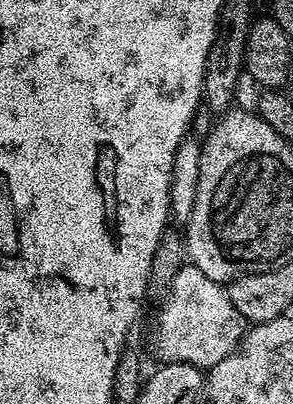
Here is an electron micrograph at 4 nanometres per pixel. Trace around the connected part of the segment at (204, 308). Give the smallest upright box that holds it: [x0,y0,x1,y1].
[156,266,246,370]

